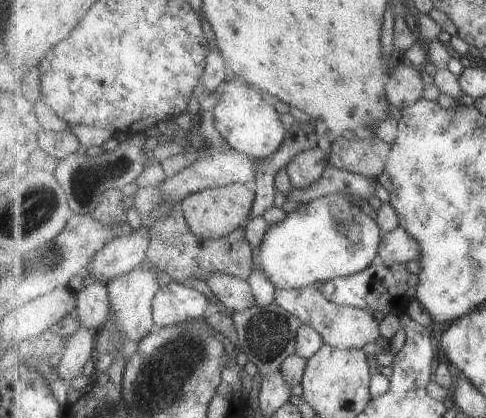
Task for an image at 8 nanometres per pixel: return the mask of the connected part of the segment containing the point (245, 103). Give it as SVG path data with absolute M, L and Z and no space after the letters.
M235 77L231 82L224 83L218 92L219 102L214 109L217 128L234 150L260 159L273 156L281 150L287 140L289 124L283 124L282 114L275 109L274 104L263 98L257 87Z

